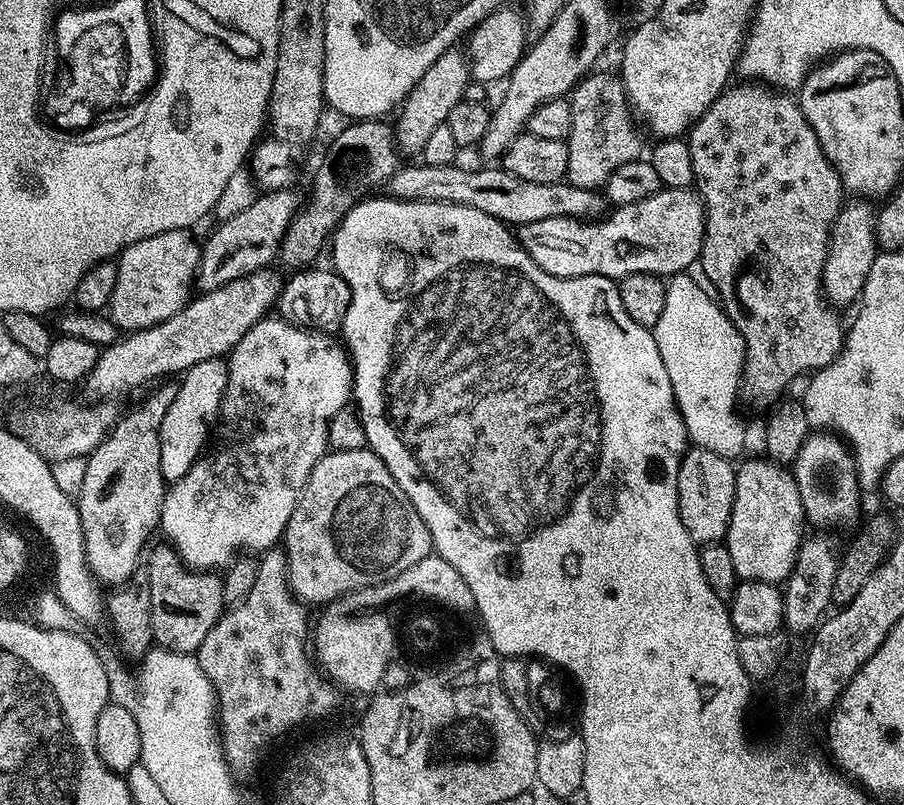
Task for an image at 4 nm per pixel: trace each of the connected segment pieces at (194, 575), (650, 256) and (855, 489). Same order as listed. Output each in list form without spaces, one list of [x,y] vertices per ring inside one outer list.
[[[167,542],[154,548],[146,556],[152,639],[168,651],[199,653],[206,634],[226,611],[223,579],[212,570],[190,570]]]
[[[661,187],[658,194],[650,194],[650,198],[642,198],[642,202],[634,202],[630,206],[616,206],[599,220],[575,220],[574,218],[546,218],[546,222],[530,222],[519,225],[518,239],[520,244],[546,270],[546,274],[551,276],[561,276],[562,278],[574,278],[575,276],[608,276],[611,280],[619,281],[623,276],[629,276],[637,272],[638,274],[654,274],[661,278],[671,278],[677,274],[684,274],[688,268],[697,263],[700,258],[700,251],[704,245],[704,201],[700,199],[700,193],[692,188],[665,188]]]
[[[824,430],[813,431],[802,442],[802,450],[798,450],[790,471],[796,480],[804,518],[809,525],[817,524],[820,527],[817,529],[832,530],[828,528],[840,528],[859,514],[862,489],[856,473],[856,457],[838,436]]]

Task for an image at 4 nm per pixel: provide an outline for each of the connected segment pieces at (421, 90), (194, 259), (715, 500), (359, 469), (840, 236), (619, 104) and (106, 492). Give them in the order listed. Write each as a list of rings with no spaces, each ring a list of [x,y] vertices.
[[[456,46],[447,48],[432,63],[430,70],[426,70],[426,74],[422,74],[422,78],[418,78],[418,82],[412,87],[408,97],[404,99],[403,104],[399,105],[400,117],[394,120],[394,135],[397,149],[405,157],[419,157],[423,153],[426,141],[430,139],[430,133],[439,124],[447,124],[450,110],[454,110],[454,106],[458,106],[464,99],[464,91],[470,82],[470,73],[468,57],[461,49],[460,52],[458,49],[459,47]]]
[[[179,228],[163,232],[157,236],[151,236],[145,240],[134,242],[129,248],[124,249],[116,260],[118,270],[118,282],[112,291],[112,297],[106,309],[107,315],[116,324],[116,327],[125,333],[137,332],[143,328],[149,328],[155,324],[166,322],[178,310],[182,310],[190,299],[196,278],[196,267],[200,264],[201,245],[192,241],[191,231]]]
[[[689,447],[678,470],[678,514],[682,518],[682,526],[686,526],[686,534],[690,534],[697,546],[719,544],[727,537],[735,489],[736,468],[733,461],[710,450]]]
[[[367,446],[358,450],[342,450],[341,452],[329,450],[325,452],[324,457],[314,466],[314,470],[310,470],[310,478],[294,506],[294,514],[290,514],[290,522],[282,537],[282,548],[288,558],[288,586],[292,589],[293,596],[308,606],[311,604],[316,604],[316,606],[328,605],[332,600],[350,592],[386,583],[387,580],[392,580],[402,574],[404,570],[410,569],[410,566],[421,562],[433,551],[432,535],[426,522],[422,520],[418,510],[414,508],[410,498],[402,490],[402,486],[398,486],[398,482],[394,480],[394,474],[390,474],[390,470],[386,468],[386,462],[382,462],[382,458],[378,454],[374,454],[371,448]]]
[[[864,198],[849,199],[841,207],[830,229],[828,253],[822,270],[822,286],[824,299],[840,310],[844,310],[847,304],[855,305],[861,299],[862,293],[869,287],[872,267],[878,255],[877,209],[868,204],[871,203]]]
[[[593,71],[584,77],[570,93],[572,109],[570,115],[574,118],[570,121],[570,134],[566,141],[568,145],[568,174],[567,183],[579,188],[603,189],[604,184],[618,170],[618,166],[626,166],[626,162],[641,159],[640,132],[634,113],[628,107],[628,95],[624,89],[619,75],[608,72]]]
[[[164,382],[133,412],[117,419],[108,436],[85,459],[85,474],[78,495],[86,558],[92,575],[101,585],[123,586],[136,575],[138,565],[149,547],[152,531],[157,531],[166,491],[162,474],[160,427],[177,385]]]

